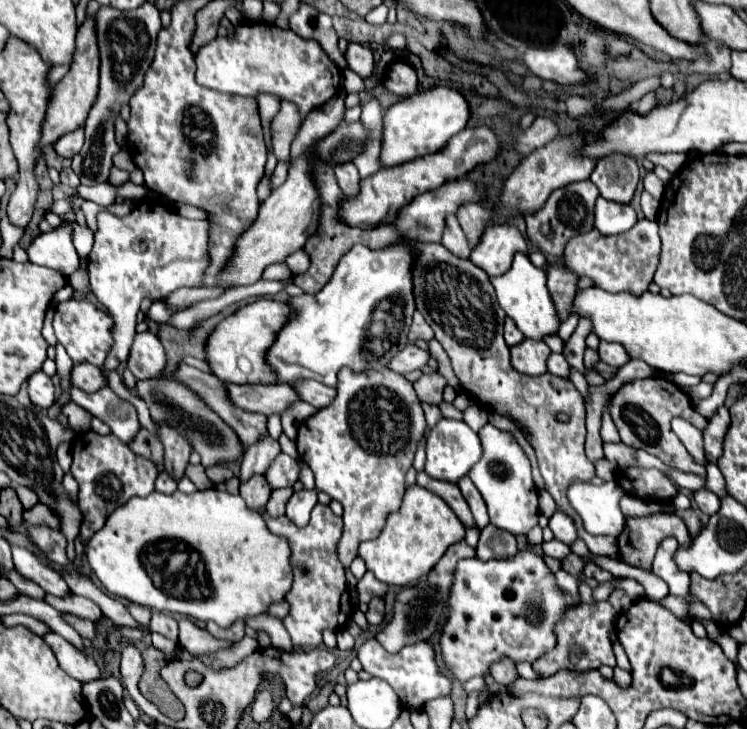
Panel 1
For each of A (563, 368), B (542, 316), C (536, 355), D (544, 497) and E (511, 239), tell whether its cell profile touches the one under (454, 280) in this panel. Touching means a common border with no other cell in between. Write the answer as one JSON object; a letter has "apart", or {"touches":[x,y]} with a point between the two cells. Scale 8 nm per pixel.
{"A":{"touches":[556,375]},"B":{"touches":[497,298]},"C":{"touches":[520,371]},"D":{"touches":[551,497]},"E":{"touches":[479,267]}}

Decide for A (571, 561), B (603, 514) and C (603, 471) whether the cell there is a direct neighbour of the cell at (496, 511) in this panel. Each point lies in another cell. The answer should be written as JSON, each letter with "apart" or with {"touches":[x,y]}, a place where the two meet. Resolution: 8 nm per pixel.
{"A":"apart","B":"apart","C":"apart"}

